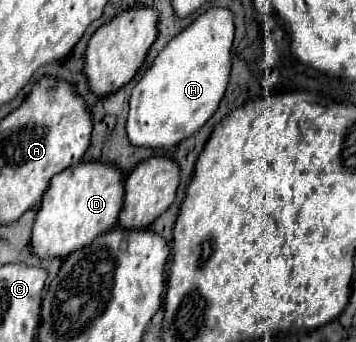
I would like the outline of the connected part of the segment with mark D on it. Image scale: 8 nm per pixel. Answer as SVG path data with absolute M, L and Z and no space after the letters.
M83 162L77 166L71 166L51 178L51 184L47 192L43 194L41 208L37 212L35 224L33 224L33 236L31 236L31 252L37 258L67 258L71 252L91 244L99 234L109 232L117 226L117 216L123 206L123 174L119 168L101 164L101 162Z

